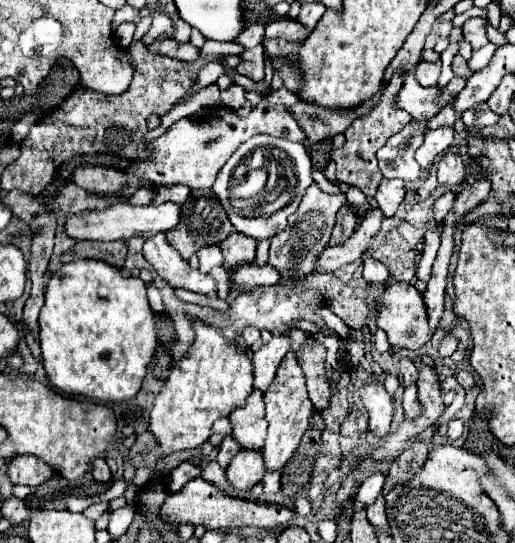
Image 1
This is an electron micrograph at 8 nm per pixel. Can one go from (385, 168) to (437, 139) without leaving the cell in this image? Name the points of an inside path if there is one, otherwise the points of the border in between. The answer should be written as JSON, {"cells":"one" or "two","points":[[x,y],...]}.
{"cells":"two","points":[[425,132],[424,141],[422,142],[422,145],[416,150],[415,153],[416,162],[420,164],[420,166],[425,171]]}

